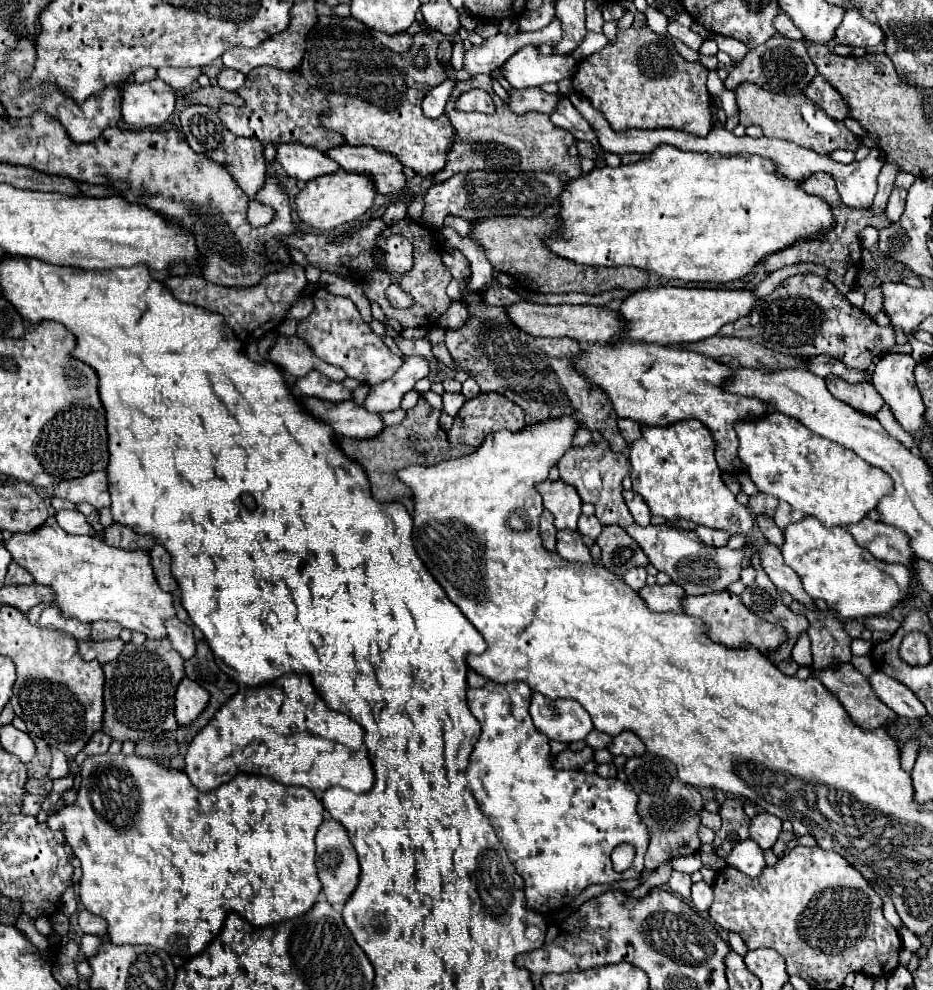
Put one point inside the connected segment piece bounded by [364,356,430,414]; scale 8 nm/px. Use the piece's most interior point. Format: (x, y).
(386, 396)

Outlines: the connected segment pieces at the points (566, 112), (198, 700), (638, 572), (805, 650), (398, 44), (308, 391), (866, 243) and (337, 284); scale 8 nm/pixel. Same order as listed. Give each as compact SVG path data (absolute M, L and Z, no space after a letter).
M562 98L558 110L550 116L550 120L552 120L556 126L572 132L574 138L578 138L578 140L588 140L588 142L594 146L596 156L598 156L598 158L602 156L604 150L602 150L602 146L598 146L598 138L594 138L594 130L590 130L590 124L582 118L582 114L578 114L578 110L574 110L574 106L570 104L568 98Z
M184 678L178 684L176 690L176 720L180 726L190 726L208 706L210 702L210 692L192 682L190 678Z
M630 568L624 574L624 580L632 590L640 590L646 584L646 570L644 568Z
M806 632L800 634L794 648L791 652L791 658L799 666L812 665L812 653L810 649L810 640Z
M372 32L386 48L390 48L390 50L396 50L398 54L400 52L408 52L410 48L412 48L412 44L414 44L414 36L410 34L410 32L402 32L402 34L398 34L398 36L386 36L386 34L382 34L382 32Z
M312 370L312 374L306 374L306 376L298 378L296 386L308 398L314 396L314 398L322 398L322 400L328 400L328 402L342 402L342 400L352 398L350 390L346 390L338 382L332 382L330 378L326 378L318 370Z
M864 228L860 232L860 241L863 249L870 249L878 242L879 231L876 228Z
M322 272L320 274L320 284L332 292L332 294L338 294L338 296L350 296L356 300L356 306L362 314L362 318L366 318L366 322L372 320L372 312L370 312L370 304L368 300L364 298L364 292L362 292L362 284L360 282L354 282L346 276L340 276L340 274L334 274L334 272Z

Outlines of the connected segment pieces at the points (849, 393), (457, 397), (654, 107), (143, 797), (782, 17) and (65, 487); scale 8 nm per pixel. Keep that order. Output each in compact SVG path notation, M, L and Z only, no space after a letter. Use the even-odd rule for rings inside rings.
M830 374L830 376L826 376L826 386L834 398L838 398L866 414L876 414L884 404L882 398L878 398L878 390L874 390L874 386L870 386L870 382L850 384L844 378Z
M444 392L444 394L442 394L444 412L446 412L446 414L450 414L450 416L456 416L464 402L466 402L466 398L464 398L462 394L448 394L448 392Z
M644 24L618 30L614 42L578 62L572 88L588 98L616 132L630 128L678 128L706 136L712 128L706 78L708 68L684 60L670 38L656 34Z
M98 754L84 760L82 766L82 782L80 782L80 794L74 806L62 808L58 814L48 818L48 826L54 830L62 830L68 844L72 846L76 858L82 864L82 878L80 878L80 900L86 910L92 914L104 918L108 922L108 938L112 944L148 944L160 950L166 950L170 956L180 956L184 960L194 958L194 954L200 954L216 936L218 930L222 930L222 924L226 920L226 914L236 912L242 918L246 918L252 926L270 926L278 924L290 918L296 918L298 914L306 914L314 902L318 900L322 892L322 884L316 872L316 860L314 860L314 836L318 826L322 824L324 806L314 796L312 790L306 790L302 786L282 786L274 782L272 778L252 776L252 774L238 774L230 782L218 786L218 790L212 792L198 792L188 776L178 770L168 770L148 758L140 758L136 754L124 756L120 754Z
M780 10L780 12L776 14L776 18L774 18L774 28L778 30L778 34L782 34L782 36L786 36L786 38L802 40L802 34L796 30L794 22L786 16L786 12L784 12L784 10Z
M100 470L94 474L86 474L86 478L66 480L54 488L54 496L62 498L62 500L70 500L74 504L88 502L94 508L102 510L102 508L110 506L108 474Z

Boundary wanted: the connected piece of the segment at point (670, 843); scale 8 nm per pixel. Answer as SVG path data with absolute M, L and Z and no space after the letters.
M642 754L638 758L628 758L626 776L634 792L638 794L638 816L650 830L650 846L644 856L646 870L656 870L660 862L672 860L678 856L688 856L698 852L700 838L696 834L700 826L702 796L694 786L686 786L668 758L658 758L656 754Z

